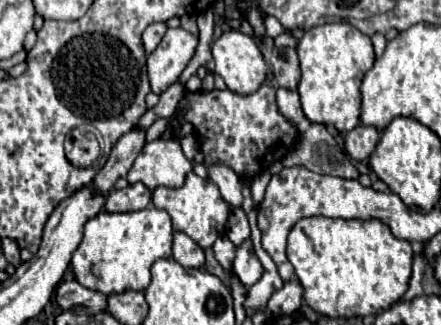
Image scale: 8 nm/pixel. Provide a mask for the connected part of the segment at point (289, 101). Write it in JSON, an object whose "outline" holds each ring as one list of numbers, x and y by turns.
{"outline":[[278,87,276,89,276,103,278,103,278,107,286,119,290,119,296,125,304,123,304,113,300,107,300,95,296,91]]}

